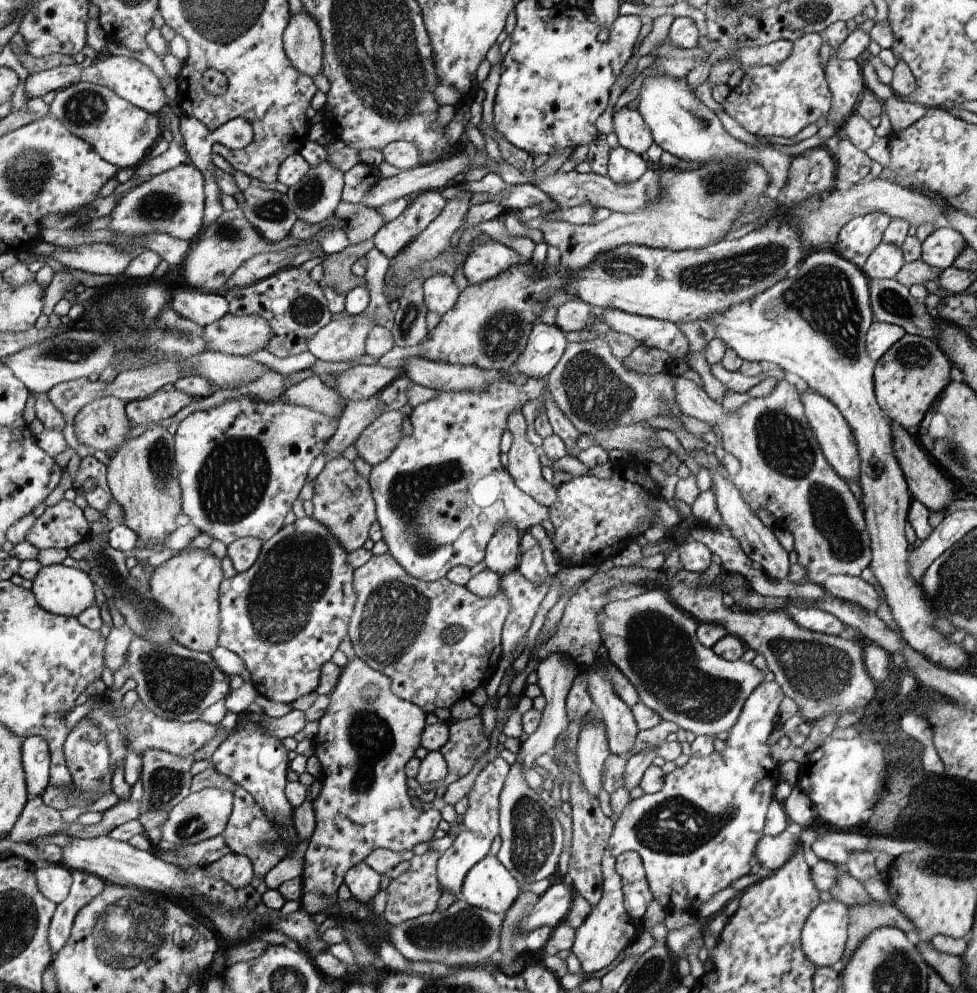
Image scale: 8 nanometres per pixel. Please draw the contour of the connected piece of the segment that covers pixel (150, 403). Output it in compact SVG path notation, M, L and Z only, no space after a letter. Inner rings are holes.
M176 388L171 391L159 389L146 398L128 403L128 422L132 424L132 427L137 424L158 423L164 418L175 415L186 406L202 402L205 399L194 398Z

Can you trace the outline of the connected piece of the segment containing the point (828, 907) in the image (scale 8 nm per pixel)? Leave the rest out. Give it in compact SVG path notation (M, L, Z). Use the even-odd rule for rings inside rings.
M836 900L816 906L802 928L805 956L818 967L835 967L845 951L848 928L850 907Z

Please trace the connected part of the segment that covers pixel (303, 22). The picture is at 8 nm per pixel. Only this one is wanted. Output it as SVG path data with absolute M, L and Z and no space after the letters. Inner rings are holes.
M306 10L292 14L283 35L283 47L298 72L316 76L323 72L323 35L315 17Z

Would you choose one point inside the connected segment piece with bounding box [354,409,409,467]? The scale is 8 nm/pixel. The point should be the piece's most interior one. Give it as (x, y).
(379, 439)

